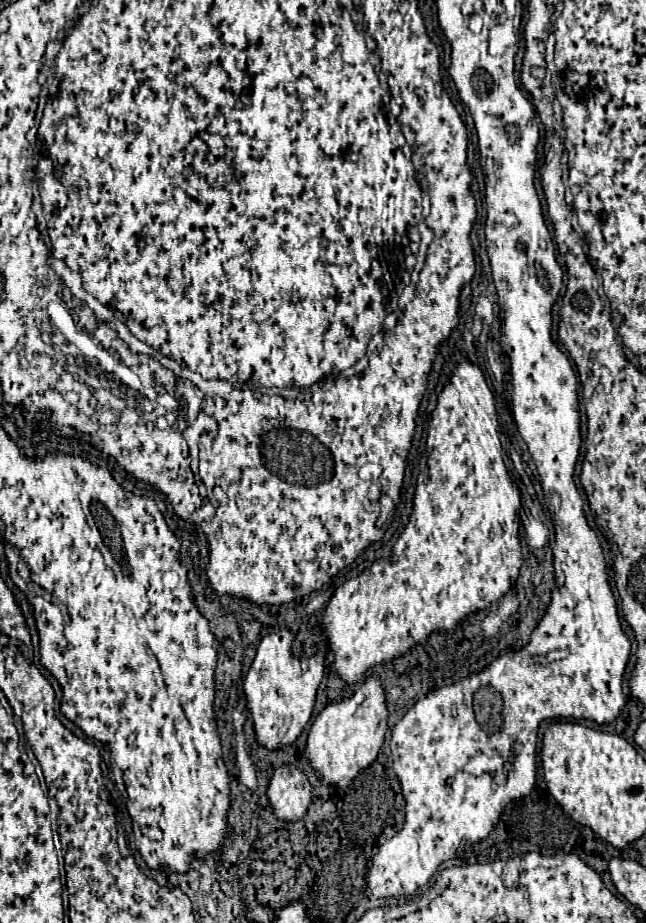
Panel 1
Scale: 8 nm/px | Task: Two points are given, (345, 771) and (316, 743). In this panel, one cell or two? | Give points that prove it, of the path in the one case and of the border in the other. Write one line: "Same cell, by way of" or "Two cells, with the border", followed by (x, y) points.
Same cell, by way of (328, 743)

